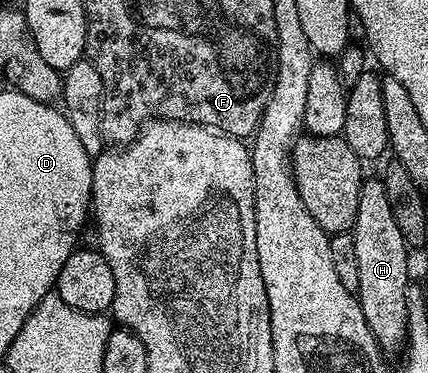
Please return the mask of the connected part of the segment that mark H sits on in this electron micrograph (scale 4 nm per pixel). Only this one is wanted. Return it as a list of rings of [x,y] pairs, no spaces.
[[[363,179],[358,213],[353,226],[356,242],[356,263],[360,270],[358,305],[364,310],[364,318],[383,353],[401,353],[406,343],[408,326],[408,302],[406,290],[411,287],[410,260],[406,257],[408,245],[396,218],[392,218],[392,206],[388,206],[388,194],[384,194],[381,179]]]

